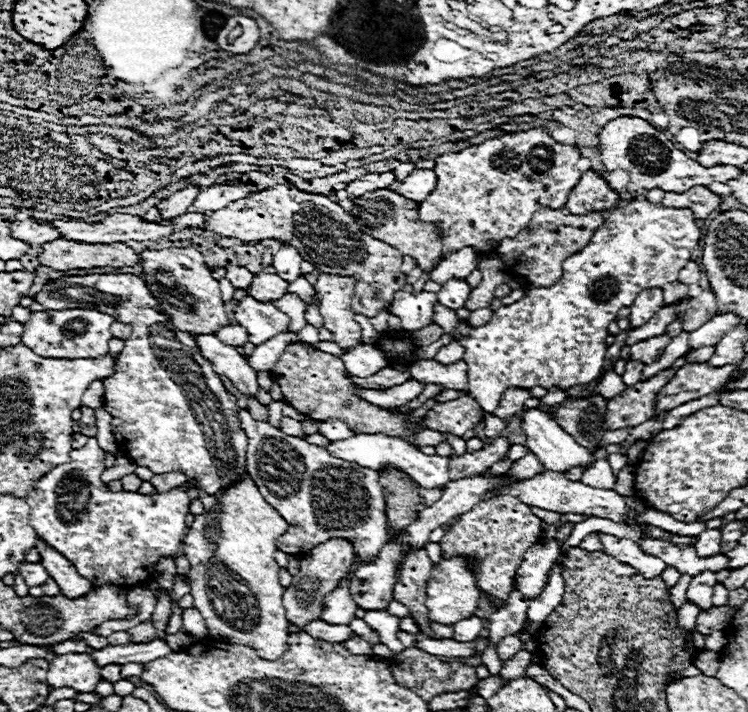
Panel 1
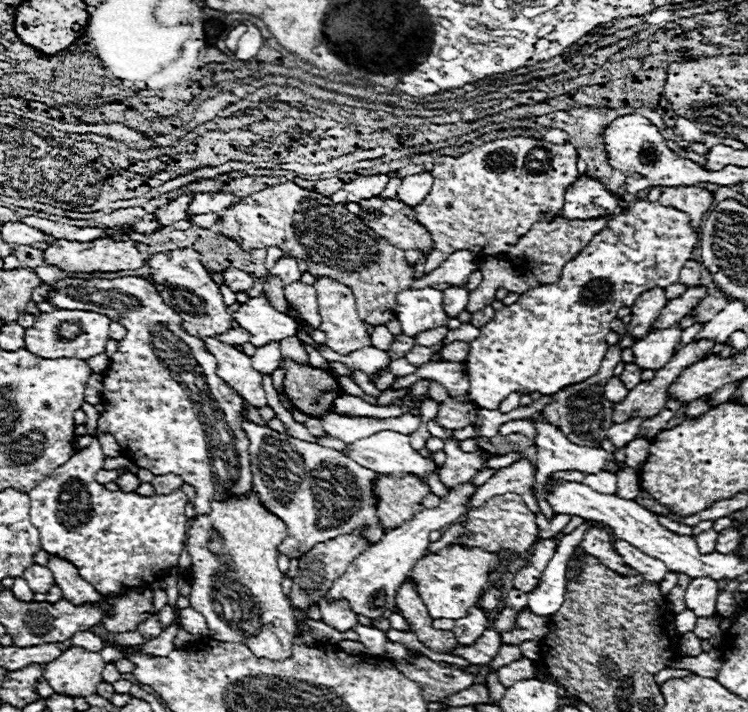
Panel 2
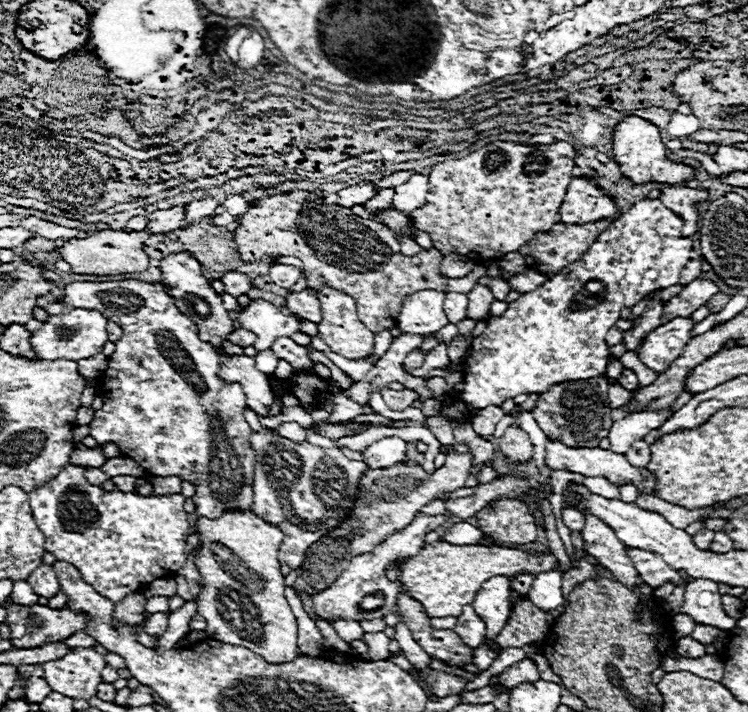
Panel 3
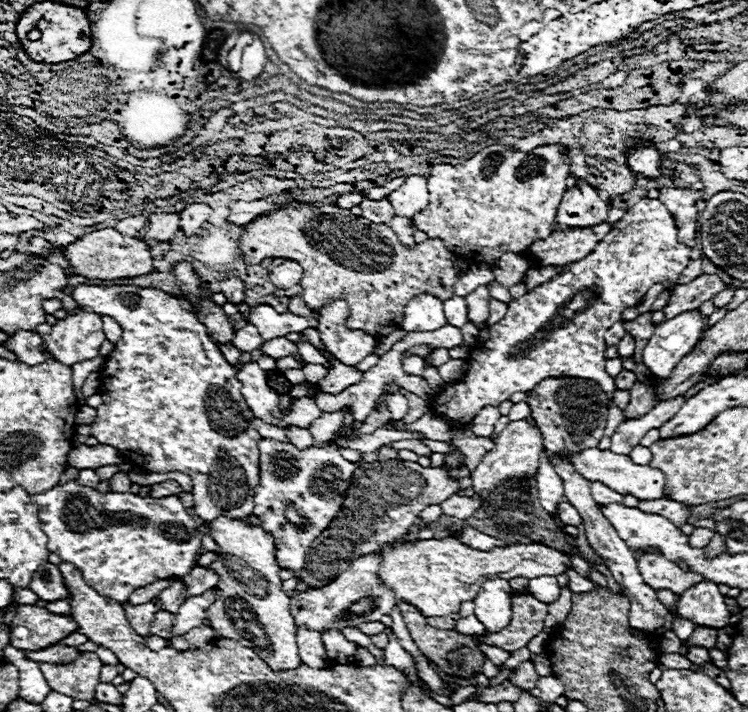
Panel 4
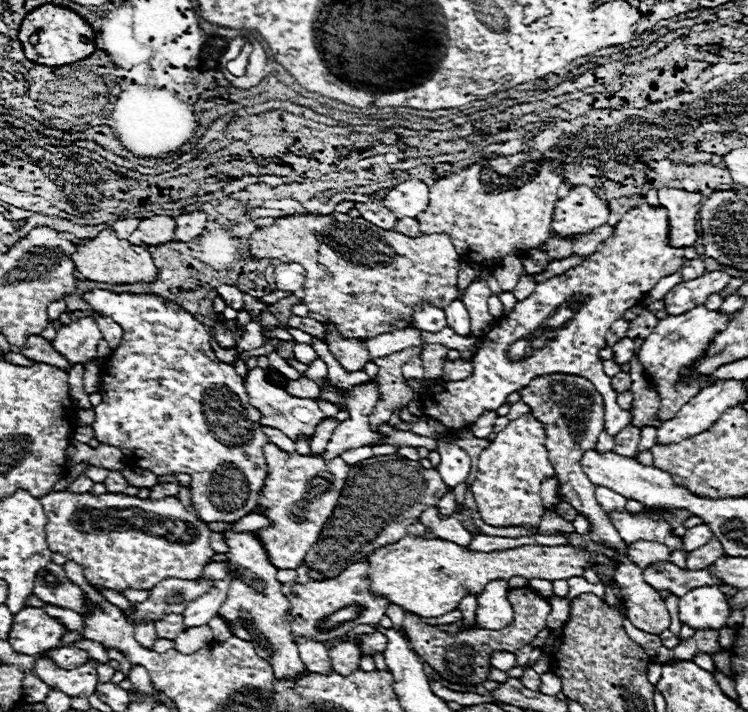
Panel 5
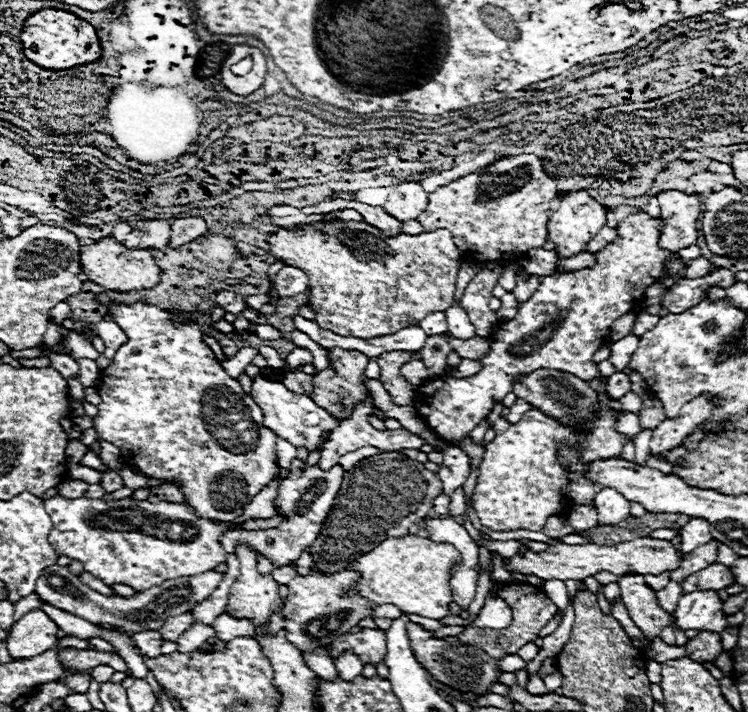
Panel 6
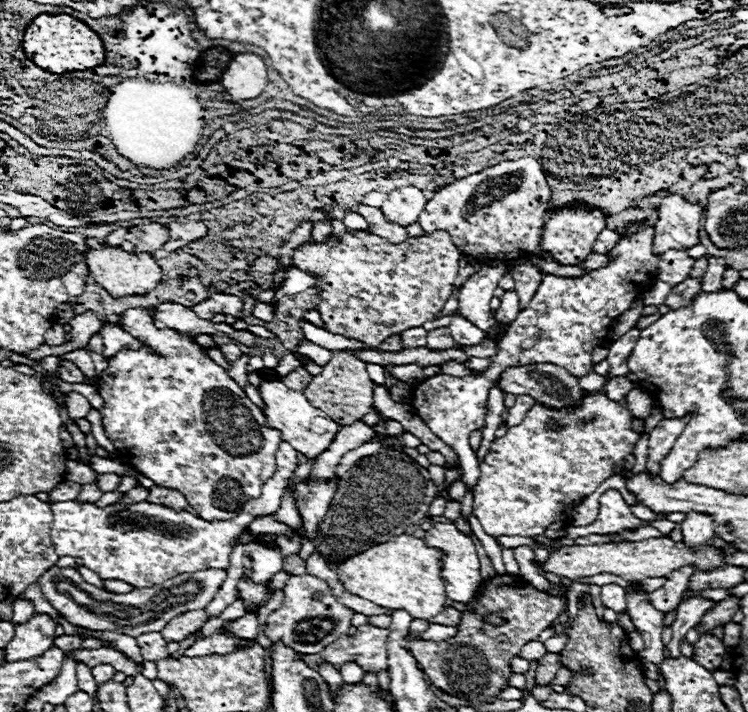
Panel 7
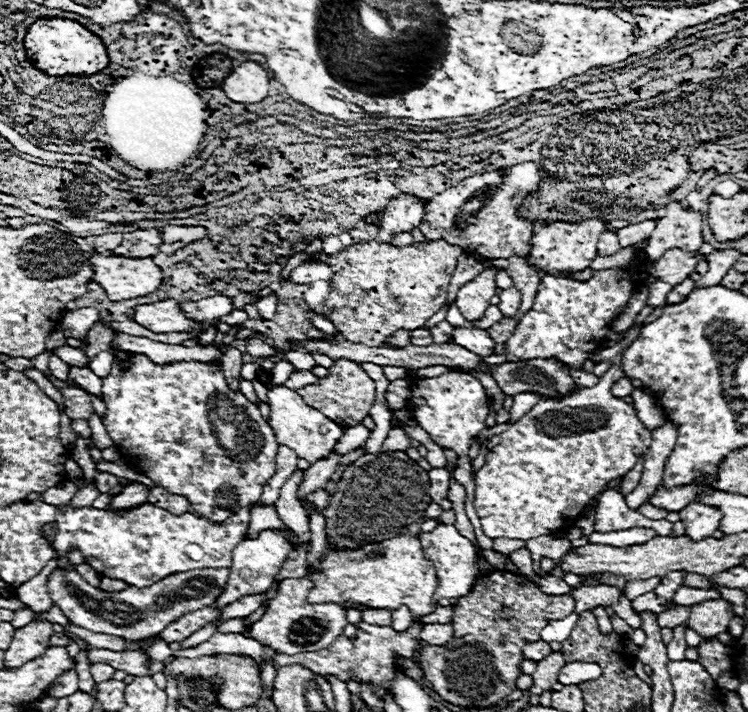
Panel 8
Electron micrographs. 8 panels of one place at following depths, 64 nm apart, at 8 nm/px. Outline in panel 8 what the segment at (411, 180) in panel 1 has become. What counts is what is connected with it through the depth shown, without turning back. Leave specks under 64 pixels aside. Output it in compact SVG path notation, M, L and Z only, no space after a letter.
M400 194L394 196L382 214L382 230L378 232L378 240L388 242L392 234L400 230L418 228L424 214L424 202L418 200L414 194Z

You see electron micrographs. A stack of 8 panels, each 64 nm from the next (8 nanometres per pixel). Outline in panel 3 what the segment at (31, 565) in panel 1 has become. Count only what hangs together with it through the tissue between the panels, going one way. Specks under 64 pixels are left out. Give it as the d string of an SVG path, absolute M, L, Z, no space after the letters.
M48 564L38 566L38 568L26 578L26 582L32 586L32 590L34 590L38 596L46 596L46 598L54 596L54 594L60 590L58 578L56 578L52 566L48 566Z

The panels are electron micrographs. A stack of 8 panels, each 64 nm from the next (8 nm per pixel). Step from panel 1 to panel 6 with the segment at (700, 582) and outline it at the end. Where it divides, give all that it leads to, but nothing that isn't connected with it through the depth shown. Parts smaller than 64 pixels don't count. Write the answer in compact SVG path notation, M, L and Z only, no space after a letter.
M696 590L682 594L676 606L676 626L682 630L708 630L720 634L728 626L722 612L724 600L716 590Z

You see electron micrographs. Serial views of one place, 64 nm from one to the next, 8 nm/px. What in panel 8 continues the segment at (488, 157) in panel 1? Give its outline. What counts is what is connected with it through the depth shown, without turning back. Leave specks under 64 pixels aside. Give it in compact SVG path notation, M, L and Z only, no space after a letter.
M522 162L516 166L498 168L494 172L470 176L426 202L420 230L428 240L444 238L448 244L456 244L464 252L488 260L526 256L532 250L530 240L534 222L520 218L518 206L538 188L540 172L534 162Z

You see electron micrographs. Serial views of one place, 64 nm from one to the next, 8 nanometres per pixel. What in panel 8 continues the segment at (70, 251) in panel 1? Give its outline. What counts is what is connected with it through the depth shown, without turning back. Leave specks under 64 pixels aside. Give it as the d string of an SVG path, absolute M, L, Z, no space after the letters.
M118 254L90 256L94 276L110 300L128 300L136 296L146 296L162 284L162 270L152 258L126 258Z

